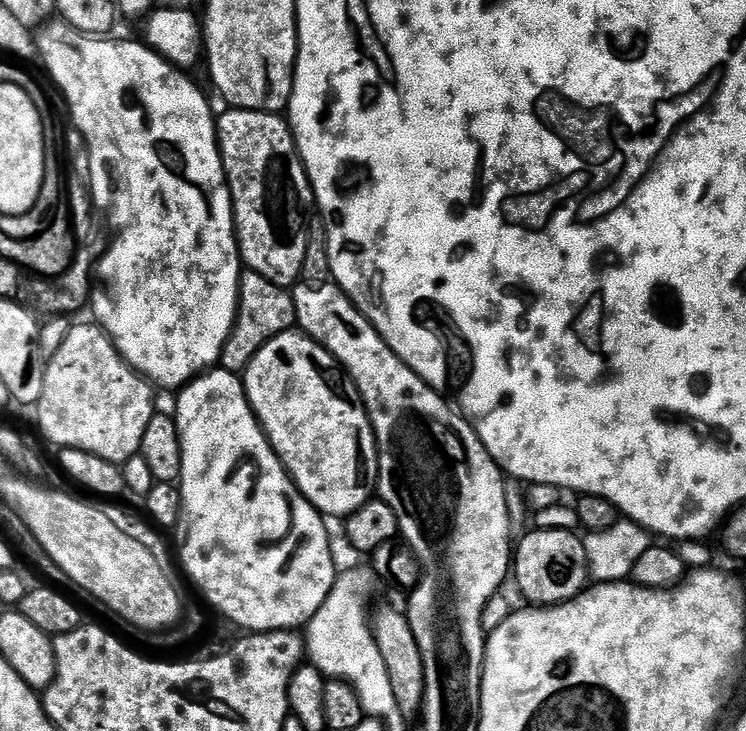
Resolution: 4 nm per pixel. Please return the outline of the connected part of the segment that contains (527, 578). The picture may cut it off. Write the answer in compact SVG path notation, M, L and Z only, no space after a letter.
M532 530L514 548L514 580L532 606L555 606L572 600L590 584L590 552L575 531Z

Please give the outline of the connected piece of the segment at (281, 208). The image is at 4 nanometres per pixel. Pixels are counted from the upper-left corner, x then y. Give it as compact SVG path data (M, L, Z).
M245 108L224 111L216 120L216 139L232 195L240 259L279 288L291 289L301 279L310 235L308 208L300 197L308 175L296 153L296 138L283 115Z

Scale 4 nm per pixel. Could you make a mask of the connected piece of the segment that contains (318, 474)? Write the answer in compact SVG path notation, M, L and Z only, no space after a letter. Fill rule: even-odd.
M299 330L278 334L270 342L266 342L266 346L262 346L262 350L258 350L258 354L254 354L254 358L248 363L247 368L242 373L242 379L244 389L248 395L248 401L252 407L252 413L260 421L260 426L264 429L264 434L267 436L268 441L271 442L272 448L276 452L276 457L284 463L284 468L288 471L288 475L292 477L292 481L295 482L297 490L321 514L328 518L331 518L331 516L347 518L356 512L366 501L373 499L374 489L377 487L380 478L378 454L376 453L376 436L372 433L372 424L368 421L368 412L364 409L364 404L360 400L359 390L350 383L344 369L340 367L340 363L322 345L311 340L310 337L304 335Z

